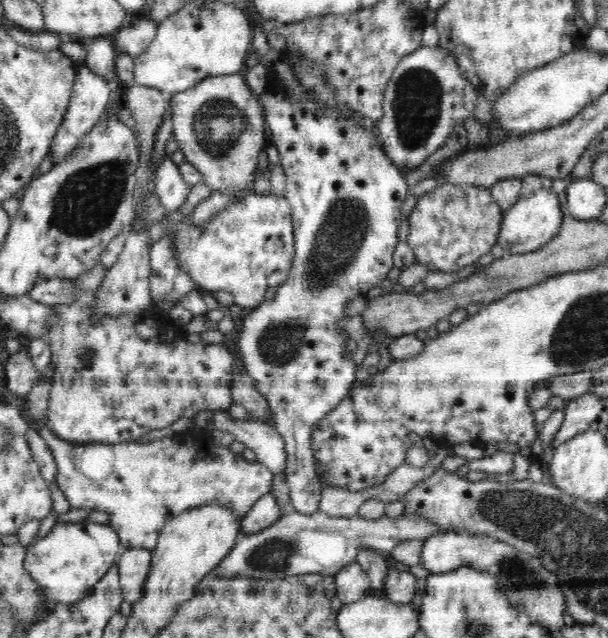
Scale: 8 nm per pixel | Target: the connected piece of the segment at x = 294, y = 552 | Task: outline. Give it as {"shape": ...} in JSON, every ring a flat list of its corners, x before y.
{"shape":[[289,511,286,515,281,515,280,519,270,525,269,528,262,529,252,535,239,535,237,543,229,552,218,567,214,567,209,574,209,581,212,577,234,578,235,576,253,578,254,580,280,580,284,577,294,577,296,575,306,575,320,573,325,576,334,576,346,565,357,561,358,549,372,549,381,553,392,551,396,545,402,541,426,541,434,537,436,533,450,533,440,530,434,522,422,518,422,516,399,516,381,519,365,519,355,515,354,517,329,517,326,513,312,513,304,515,302,513]]}

